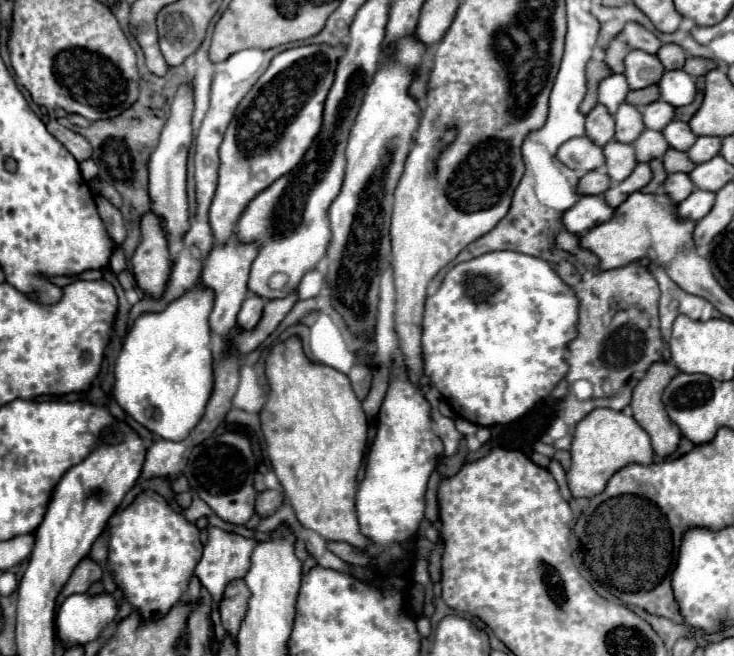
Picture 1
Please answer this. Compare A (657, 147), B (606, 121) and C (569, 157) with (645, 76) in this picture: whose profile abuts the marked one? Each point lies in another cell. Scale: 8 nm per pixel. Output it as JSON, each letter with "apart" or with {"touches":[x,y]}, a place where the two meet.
{"A":"apart","B":"apart","C":"apart"}

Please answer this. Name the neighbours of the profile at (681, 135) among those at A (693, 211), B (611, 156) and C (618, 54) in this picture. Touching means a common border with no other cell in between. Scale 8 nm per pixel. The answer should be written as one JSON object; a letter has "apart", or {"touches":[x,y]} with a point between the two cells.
{"A":"apart","B":"apart","C":"apart"}

